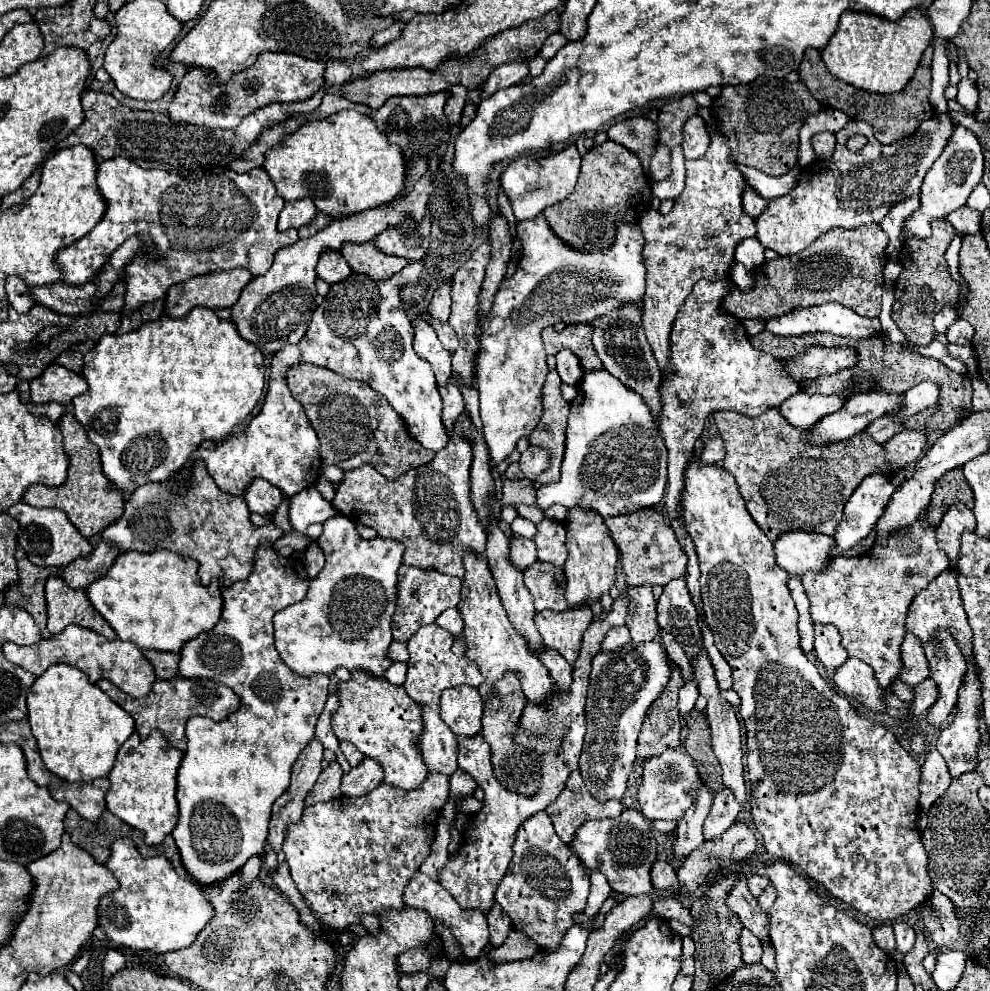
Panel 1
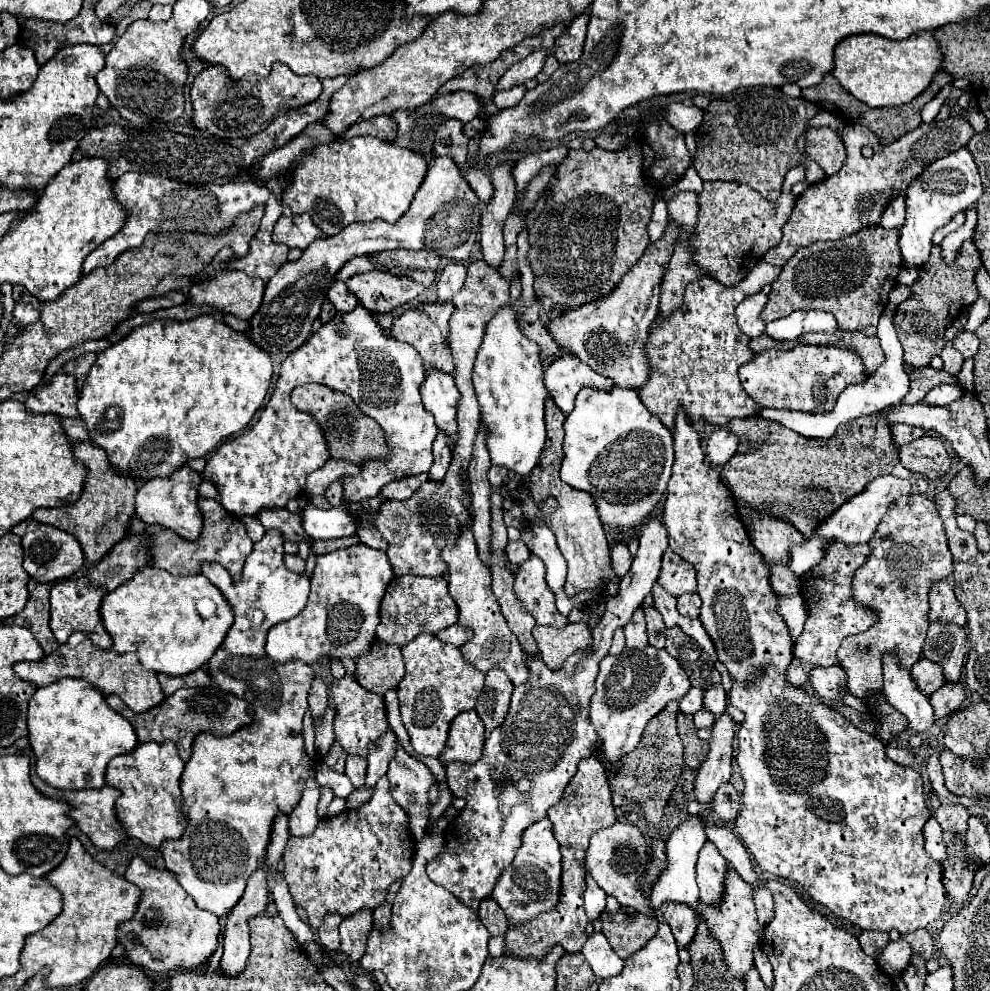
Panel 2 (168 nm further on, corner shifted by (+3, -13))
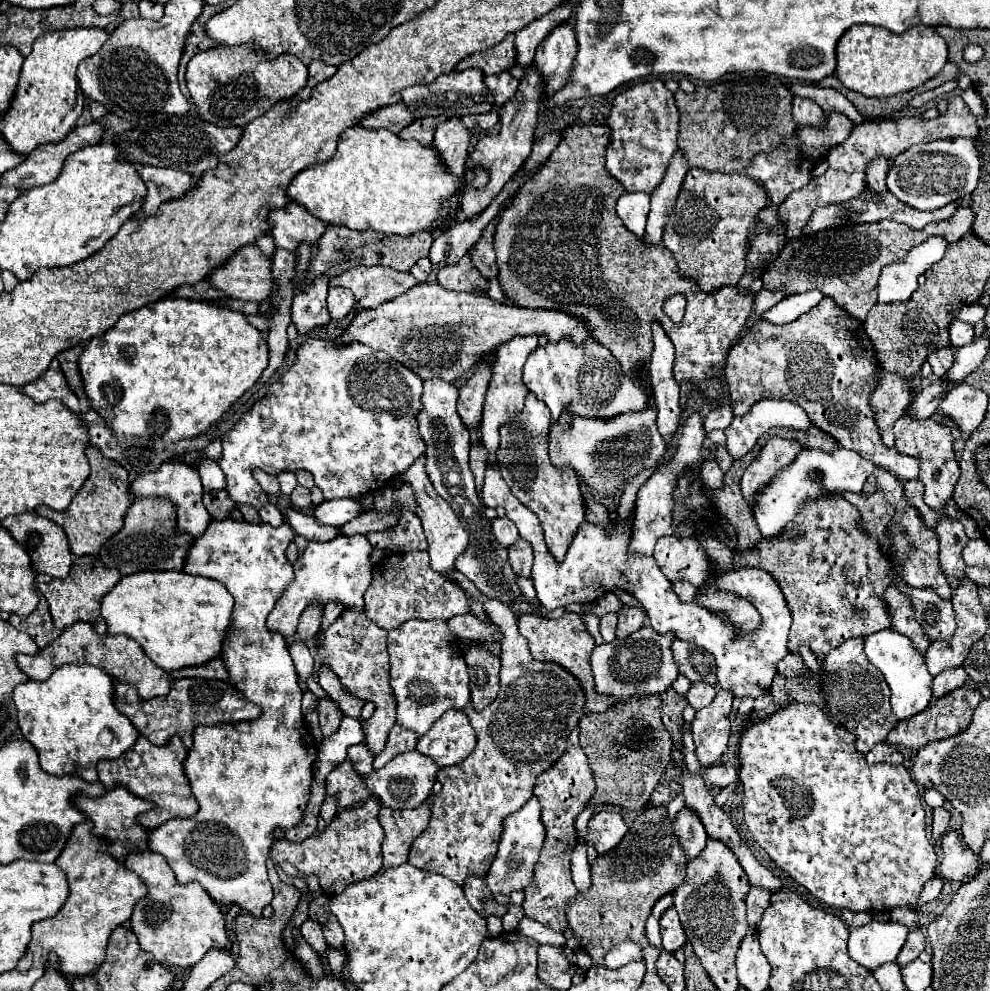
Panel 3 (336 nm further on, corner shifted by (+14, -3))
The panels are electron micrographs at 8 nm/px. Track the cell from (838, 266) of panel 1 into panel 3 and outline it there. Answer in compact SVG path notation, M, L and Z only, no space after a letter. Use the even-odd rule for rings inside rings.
M958 207L950 219L932 223L922 231L914 231L896 221L876 221L802 235L798 239L788 241L778 253L778 257L766 267L762 275L764 289L782 291L784 295L818 289L826 297L834 299L852 319L864 321L878 299L878 277L886 265L902 261L912 247L924 243L930 235L944 235L948 243L956 243L962 235L970 231L972 219L974 215L968 207Z

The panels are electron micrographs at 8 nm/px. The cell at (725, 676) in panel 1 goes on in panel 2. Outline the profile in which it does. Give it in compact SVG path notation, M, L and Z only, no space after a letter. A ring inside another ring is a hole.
M715 685L705 691L705 709L711 711L715 717L719 717L727 707L727 693L721 685Z

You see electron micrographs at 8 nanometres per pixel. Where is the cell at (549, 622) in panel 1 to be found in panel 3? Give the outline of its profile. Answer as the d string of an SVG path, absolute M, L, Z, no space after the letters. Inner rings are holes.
M522 613L518 617L518 631L522 637L528 639L530 653L536 661L550 661L566 667L572 675L578 675L584 693L586 693L586 713L602 713L612 707L612 699L604 699L602 695L594 693L592 673L590 673L590 653L594 649L594 639L584 627L584 621L578 613L564 613L558 619L548 619L538 613Z

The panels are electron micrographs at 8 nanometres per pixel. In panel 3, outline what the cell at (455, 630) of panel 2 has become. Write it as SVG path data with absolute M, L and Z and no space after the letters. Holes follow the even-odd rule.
M472 613L456 615L446 621L448 627L458 635L458 639L470 639L470 641L500 641L502 633L492 623L482 623Z

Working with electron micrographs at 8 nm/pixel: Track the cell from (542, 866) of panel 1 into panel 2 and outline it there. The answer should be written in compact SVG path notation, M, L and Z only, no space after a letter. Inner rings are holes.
M545 817L523 833L523 845L519 847L513 863L507 871L501 873L491 897L501 905L507 913L511 925L519 925L523 921L533 919L539 913L555 909L559 901L559 879L561 879L561 853L559 843L553 835L551 821Z

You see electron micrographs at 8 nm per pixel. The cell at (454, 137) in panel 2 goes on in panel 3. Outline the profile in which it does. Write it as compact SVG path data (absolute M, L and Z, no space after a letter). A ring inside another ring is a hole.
M416 119L412 125L408 125L404 131L400 131L400 137L416 139L422 145L430 145L434 139L436 125L438 125L438 119Z

